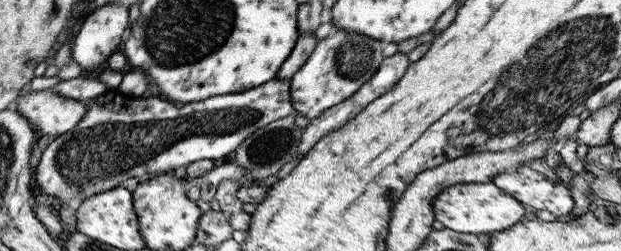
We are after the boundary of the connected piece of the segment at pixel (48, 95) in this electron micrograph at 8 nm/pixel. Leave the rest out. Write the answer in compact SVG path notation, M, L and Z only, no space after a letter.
M51 89L41 92L28 90L18 104L17 112L32 124L38 138L58 136L76 128L88 113L84 101L56 95Z

